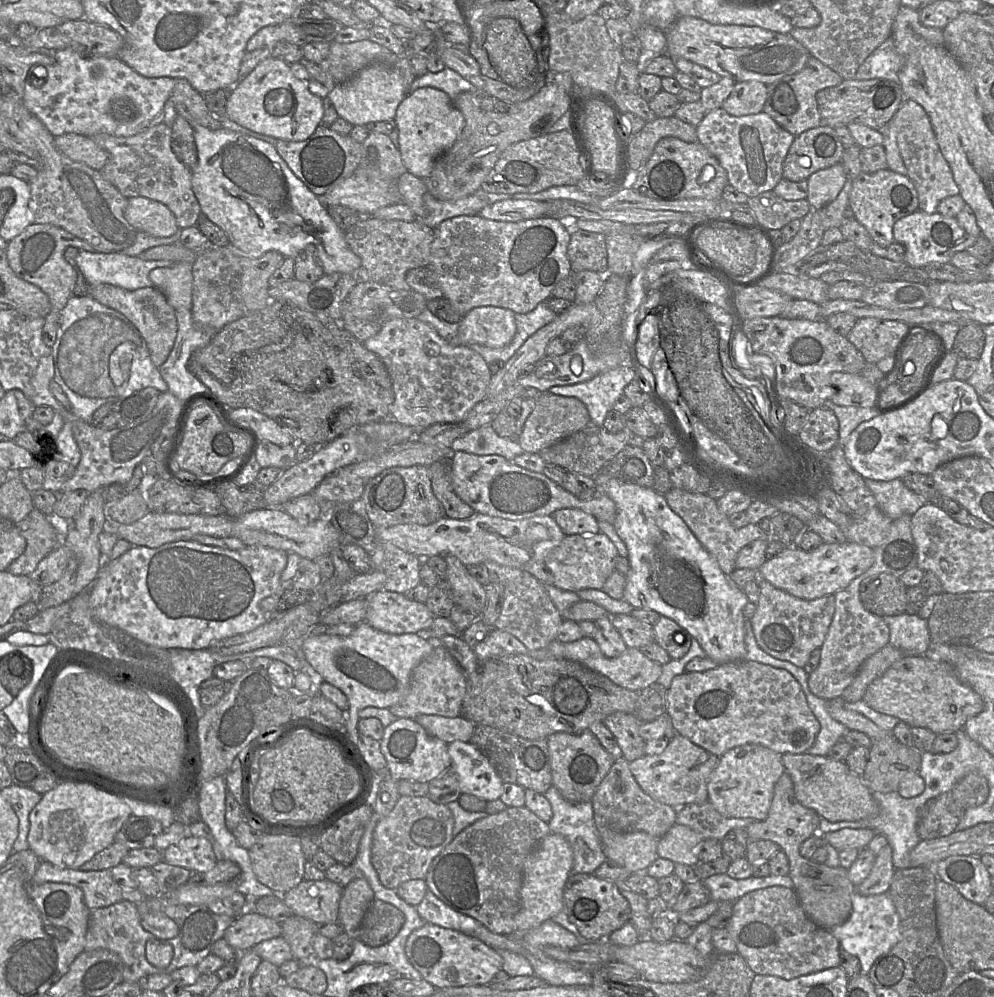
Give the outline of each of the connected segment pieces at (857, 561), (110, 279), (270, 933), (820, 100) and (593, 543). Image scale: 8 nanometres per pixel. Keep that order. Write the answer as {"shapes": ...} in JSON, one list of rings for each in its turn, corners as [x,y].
{"shapes":[[[[851,541],[823,543],[814,550],[804,551],[794,545],[787,547],[775,557],[766,560],[758,569],[758,578],[770,582],[795,597],[813,600],[834,595],[845,589],[856,577],[867,571],[874,562],[872,548]]],[[[80,250],[77,254],[75,261],[82,271],[85,279],[90,285],[105,283],[115,285],[127,290],[136,290],[144,287],[154,287],[152,281],[149,278],[149,273],[151,270],[158,267],[169,267],[173,263],[170,260],[144,260],[138,256],[128,256],[122,252],[113,252],[113,253],[99,253],[99,252],[88,252],[85,250]]],[[[245,911],[227,928],[223,938],[241,953],[279,936],[282,936],[281,923],[255,911]]],[[[883,79],[843,80],[839,85],[825,88],[816,94],[821,125],[832,128],[857,123],[882,130],[905,100],[899,82]]],[[[601,532],[590,535],[566,535],[561,543],[544,558],[546,566],[553,575],[553,585],[559,589],[578,592],[582,589],[601,589],[607,578],[615,570],[618,551]]]]}

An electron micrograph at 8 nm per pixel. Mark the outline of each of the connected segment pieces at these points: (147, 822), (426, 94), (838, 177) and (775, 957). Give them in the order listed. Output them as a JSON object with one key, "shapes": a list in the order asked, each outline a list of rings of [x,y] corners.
{"shapes":[[[[131,815],[116,833],[114,841],[129,850],[151,848],[162,830],[163,825],[152,817]]],[[[424,87],[408,93],[397,108],[394,118],[399,130],[399,151],[407,171],[414,176],[427,178],[437,158],[448,150],[461,134],[465,119],[454,106],[453,99],[444,91]]],[[[841,162],[818,170],[807,179],[806,200],[812,209],[819,209],[836,199],[846,183],[846,173]]],[[[770,886],[745,894],[734,902],[732,916],[725,928],[736,944],[737,953],[745,959],[756,974],[791,980],[840,965],[839,941],[830,931],[810,920],[803,911],[794,889]]]]}

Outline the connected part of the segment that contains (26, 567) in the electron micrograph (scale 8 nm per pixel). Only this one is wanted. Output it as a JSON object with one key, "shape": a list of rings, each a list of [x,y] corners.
{"shape":[[[34,508],[22,521],[16,524],[19,533],[26,540],[25,551],[15,559],[7,568],[7,571],[18,576],[29,576],[39,562],[58,546],[57,520],[53,516],[46,516],[37,508]]]}

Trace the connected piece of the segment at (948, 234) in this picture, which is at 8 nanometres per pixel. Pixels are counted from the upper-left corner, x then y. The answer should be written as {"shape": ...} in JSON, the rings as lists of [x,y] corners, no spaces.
{"shape":[[[917,210],[894,223],[893,238],[894,242],[902,244],[905,248],[904,262],[912,267],[923,268],[930,264],[949,263],[955,253],[966,251],[978,237],[961,228],[956,218],[946,217],[937,212],[926,214]]]}

